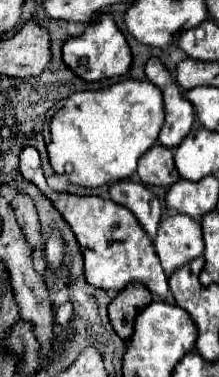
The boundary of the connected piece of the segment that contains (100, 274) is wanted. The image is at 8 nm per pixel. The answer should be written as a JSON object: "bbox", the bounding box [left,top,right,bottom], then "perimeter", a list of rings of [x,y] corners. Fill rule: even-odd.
{"bbox":[18,147,168,297],"perimeter":[[[34,147],[22,149],[18,169],[26,181],[34,183],[50,199],[50,203],[58,209],[58,213],[68,221],[70,229],[74,231],[84,257],[86,283],[100,289],[122,291],[126,283],[134,279],[144,283],[152,293],[160,297],[168,295],[168,277],[164,275],[160,261],[156,259],[152,239],[148,239],[138,219],[126,207],[120,207],[118,203],[112,203],[112,199],[102,199],[96,195],[72,195],[50,189],[40,167],[40,155]]]}

